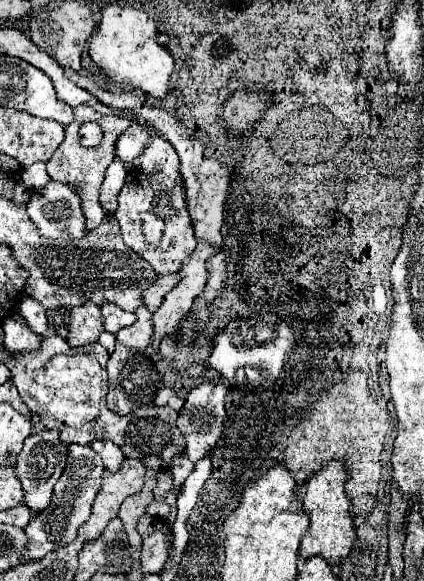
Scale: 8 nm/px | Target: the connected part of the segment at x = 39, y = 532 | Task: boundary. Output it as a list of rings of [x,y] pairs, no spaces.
[[[68,444],[66,468],[64,468],[60,480],[56,482],[52,504],[48,506],[48,510],[36,514],[30,520],[30,524],[24,528],[24,532],[28,536],[28,544],[26,544],[24,554],[20,556],[18,564],[42,560],[48,552],[52,552],[60,546],[66,546],[76,538],[76,532],[88,520],[90,506],[102,486],[102,472],[104,472],[104,464],[102,464],[100,456],[90,446]]]

